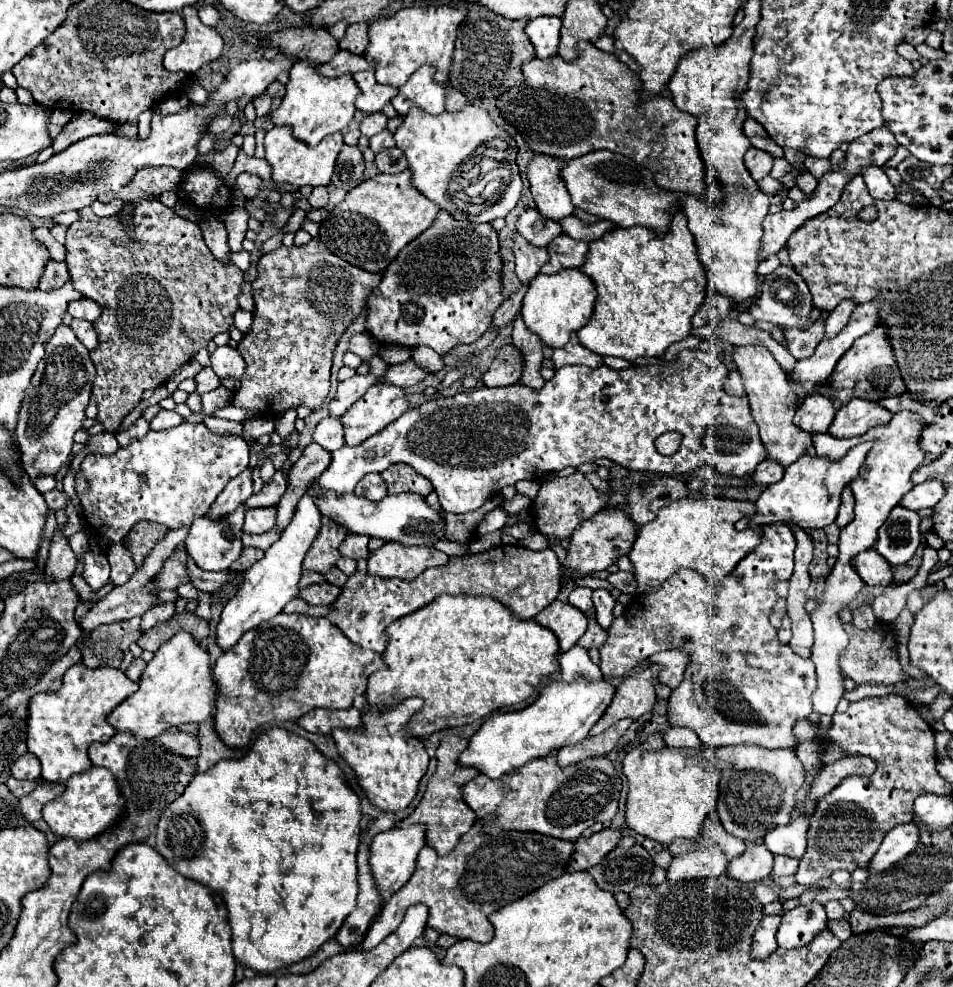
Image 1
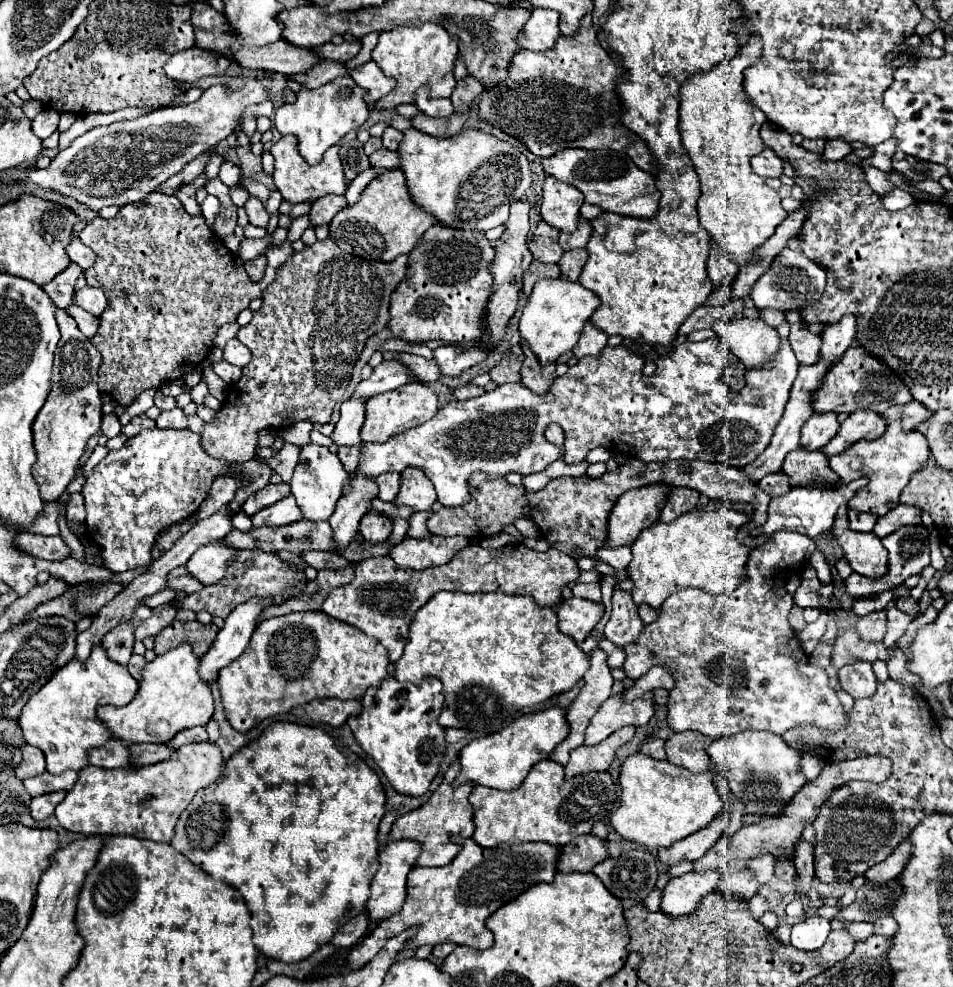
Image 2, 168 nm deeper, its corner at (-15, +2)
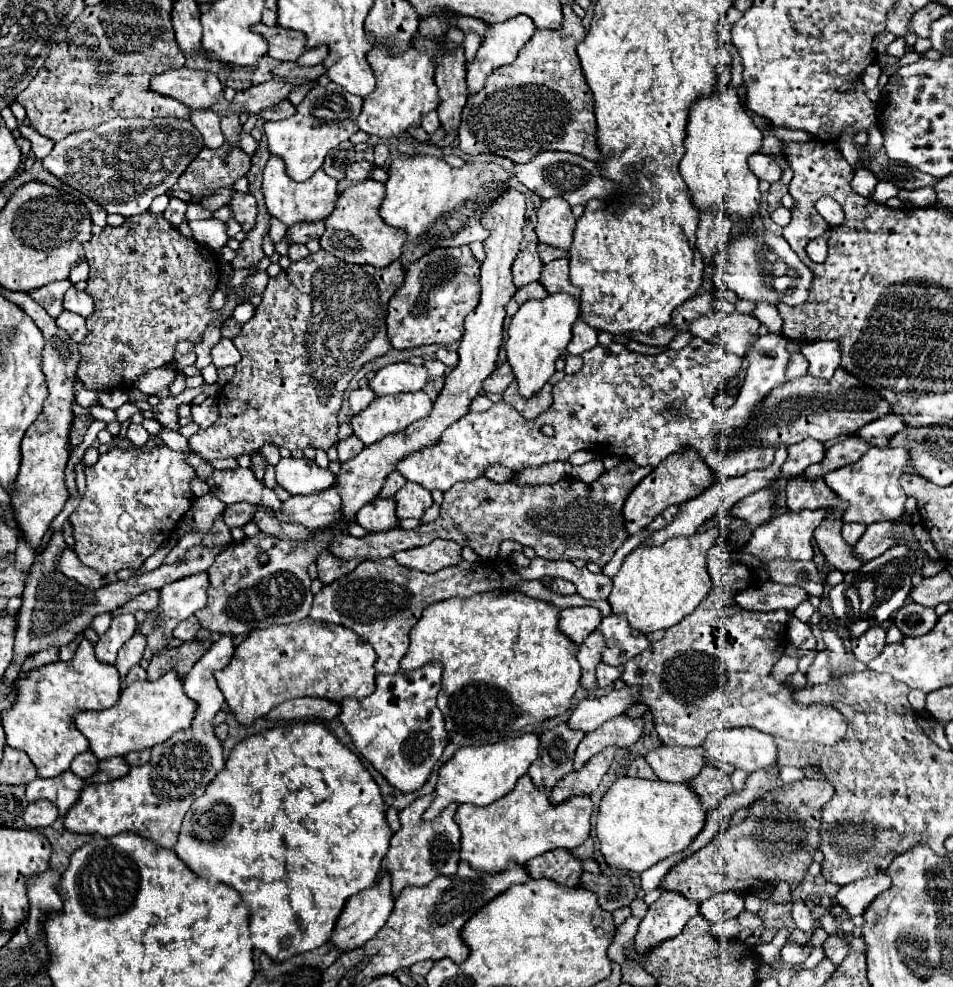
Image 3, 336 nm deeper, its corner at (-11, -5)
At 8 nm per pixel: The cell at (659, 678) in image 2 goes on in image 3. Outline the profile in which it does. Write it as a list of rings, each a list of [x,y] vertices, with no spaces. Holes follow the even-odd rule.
[[[627,685],[623,689],[613,689],[609,695],[603,697],[581,699],[569,717],[569,725],[573,729],[591,733],[601,723],[617,715],[623,715],[631,705],[637,703],[637,699],[639,699],[639,687],[627,687]]]

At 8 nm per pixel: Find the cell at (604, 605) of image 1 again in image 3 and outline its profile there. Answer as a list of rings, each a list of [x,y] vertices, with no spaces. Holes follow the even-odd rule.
[[[611,613],[607,615],[599,629],[603,629],[605,637],[605,649],[603,649],[603,661],[609,665],[625,665],[631,657],[639,655],[649,647],[649,641],[643,633],[631,629],[625,615]]]

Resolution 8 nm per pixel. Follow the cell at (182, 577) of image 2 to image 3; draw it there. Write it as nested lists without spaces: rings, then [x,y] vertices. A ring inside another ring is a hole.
[[[147,591],[147,593],[137,595],[135,599],[131,599],[129,603],[125,603],[117,611],[113,611],[113,615],[119,615],[119,613],[135,613],[139,609],[153,611],[157,605],[159,605],[159,591]]]

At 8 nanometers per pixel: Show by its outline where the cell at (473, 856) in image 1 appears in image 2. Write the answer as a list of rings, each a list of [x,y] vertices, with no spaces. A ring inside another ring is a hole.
[[[467,838],[459,856],[441,868],[413,868],[407,876],[407,900],[399,914],[419,914],[419,932],[407,946],[437,946],[443,942],[485,950],[493,944],[485,920],[503,904],[537,882],[551,882],[559,848],[543,842],[479,848]]]

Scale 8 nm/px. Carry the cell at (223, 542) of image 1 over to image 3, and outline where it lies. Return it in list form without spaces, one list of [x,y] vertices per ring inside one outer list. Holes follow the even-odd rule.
[[[195,573],[189,577],[183,577],[175,583],[169,583],[161,589],[161,603],[159,607],[147,615],[147,619],[139,625],[139,631],[143,635],[147,635],[147,647],[149,649],[163,649],[167,645],[167,641],[173,637],[173,629],[177,627],[179,621],[189,619],[195,611],[199,611],[205,603],[207,603],[207,587],[209,587],[209,575],[203,573]]]

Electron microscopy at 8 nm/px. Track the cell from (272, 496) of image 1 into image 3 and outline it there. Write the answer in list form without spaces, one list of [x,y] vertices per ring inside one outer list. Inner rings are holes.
[[[233,503],[233,505],[227,505],[223,517],[225,517],[225,523],[229,529],[233,527],[243,527],[245,523],[249,523],[253,519],[257,511],[257,505],[251,505],[251,503]]]

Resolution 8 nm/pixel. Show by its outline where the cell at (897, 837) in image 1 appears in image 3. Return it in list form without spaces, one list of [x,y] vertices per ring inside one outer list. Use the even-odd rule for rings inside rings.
[[[887,873],[859,879],[855,883],[849,883],[847,887],[841,887],[841,891],[835,895],[835,901],[843,905],[849,915],[863,915],[867,905],[887,887],[891,887],[891,877]]]

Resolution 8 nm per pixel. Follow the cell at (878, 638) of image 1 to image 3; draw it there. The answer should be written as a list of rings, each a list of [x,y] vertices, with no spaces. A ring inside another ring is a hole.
[[[827,649],[817,653],[813,665],[811,665],[809,671],[807,671],[807,679],[809,679],[811,683],[827,683],[827,681],[831,679],[831,667],[827,667],[827,659],[829,659]]]

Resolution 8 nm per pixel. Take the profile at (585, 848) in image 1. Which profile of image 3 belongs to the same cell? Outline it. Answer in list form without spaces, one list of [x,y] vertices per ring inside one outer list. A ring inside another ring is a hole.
[[[555,849],[527,861],[527,871],[533,879],[547,877],[567,887],[573,887],[573,885],[581,885],[579,875],[583,873],[583,865],[581,859],[575,857],[571,851]]]

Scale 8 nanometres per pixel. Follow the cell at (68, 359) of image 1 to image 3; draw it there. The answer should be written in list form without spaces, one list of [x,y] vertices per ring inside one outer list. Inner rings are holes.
[[[3,291],[3,295],[11,301],[15,301],[19,307],[23,307],[37,327],[43,331],[45,337],[45,349],[43,349],[43,373],[47,375],[47,387],[49,397],[43,405],[41,415],[35,419],[35,423],[27,429],[23,443],[21,443],[21,469],[15,481],[15,491],[11,493],[11,505],[15,509],[15,519],[23,531],[23,537],[29,541],[29,545],[39,547],[41,537],[47,533],[49,523],[61,513],[63,505],[69,499],[69,491],[65,485],[65,465],[69,461],[71,453],[71,423],[73,423],[73,405],[75,405],[75,381],[77,381],[77,369],[81,365],[79,345],[61,329],[57,327],[55,319],[39,307],[27,293],[13,293]]]

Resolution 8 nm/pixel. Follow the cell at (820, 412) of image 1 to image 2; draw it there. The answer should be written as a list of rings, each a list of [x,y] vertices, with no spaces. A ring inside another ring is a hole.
[[[835,414],[811,416],[801,428],[801,448],[805,450],[821,450],[839,430],[839,422]]]

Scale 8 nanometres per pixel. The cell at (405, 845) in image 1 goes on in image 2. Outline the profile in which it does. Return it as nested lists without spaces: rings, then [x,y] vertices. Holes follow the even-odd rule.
[[[397,840],[397,842],[387,844],[381,850],[379,870],[375,872],[375,876],[371,880],[371,894],[369,894],[369,900],[365,904],[365,912],[371,914],[369,916],[371,922],[381,922],[381,920],[385,920],[401,910],[401,906],[407,898],[407,874],[411,872],[419,852],[421,852],[419,842],[411,842],[411,840]]]

